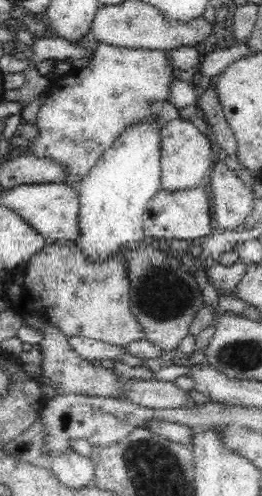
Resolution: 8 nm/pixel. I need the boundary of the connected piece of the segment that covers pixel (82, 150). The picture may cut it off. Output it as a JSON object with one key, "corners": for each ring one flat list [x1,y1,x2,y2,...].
{"corners":[[99,43,93,52,91,61,86,68,66,72,54,80,49,80,44,101,39,105,34,125,38,130,27,154,42,159,50,159,66,171,60,180,64,185,78,188,79,182,92,170,100,157,112,146,112,143,124,132,126,127,138,123,160,123,162,120,152,112,151,105,155,102,166,102,170,80,175,78,166,65,164,51,144,49,123,49,106,43]]}

